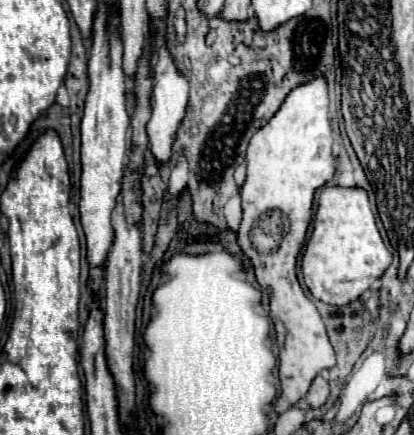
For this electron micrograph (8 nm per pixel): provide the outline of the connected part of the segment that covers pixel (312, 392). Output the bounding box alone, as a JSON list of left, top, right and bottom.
[305,376,329,408]

